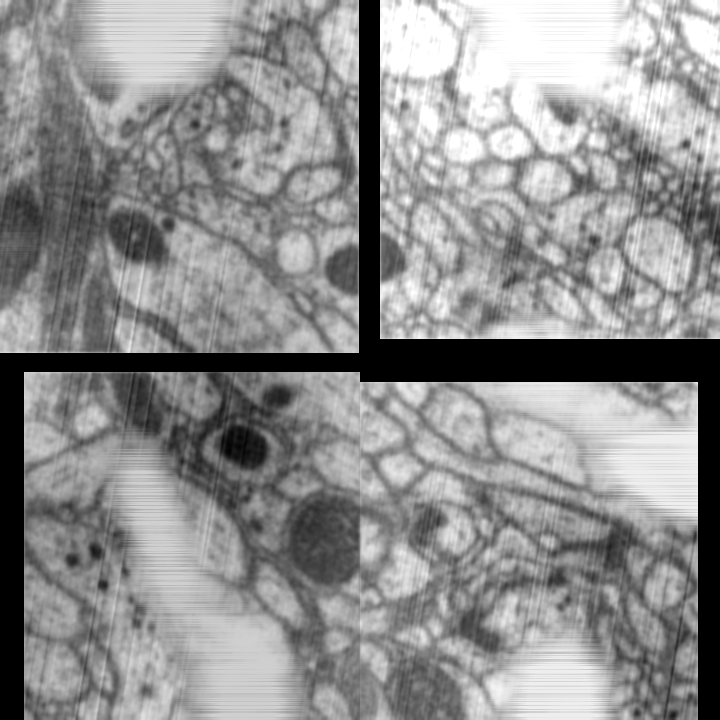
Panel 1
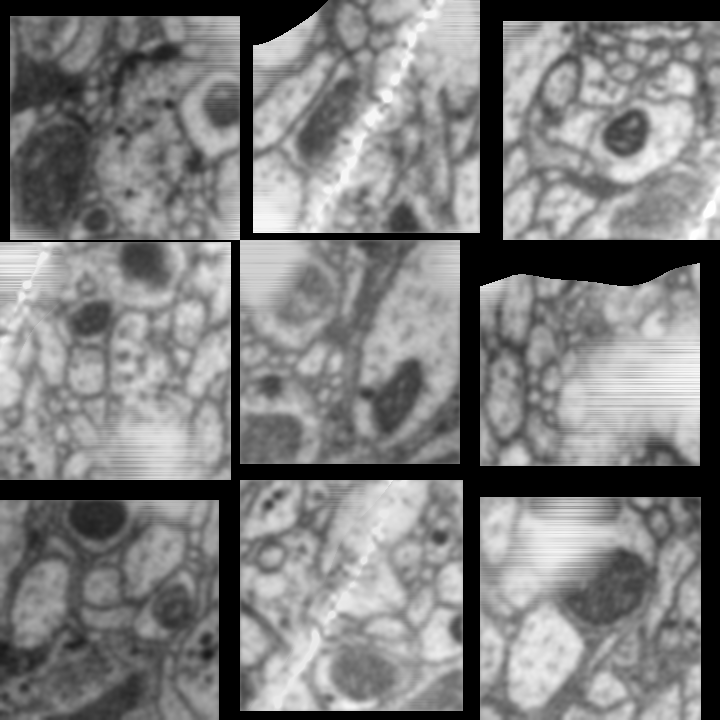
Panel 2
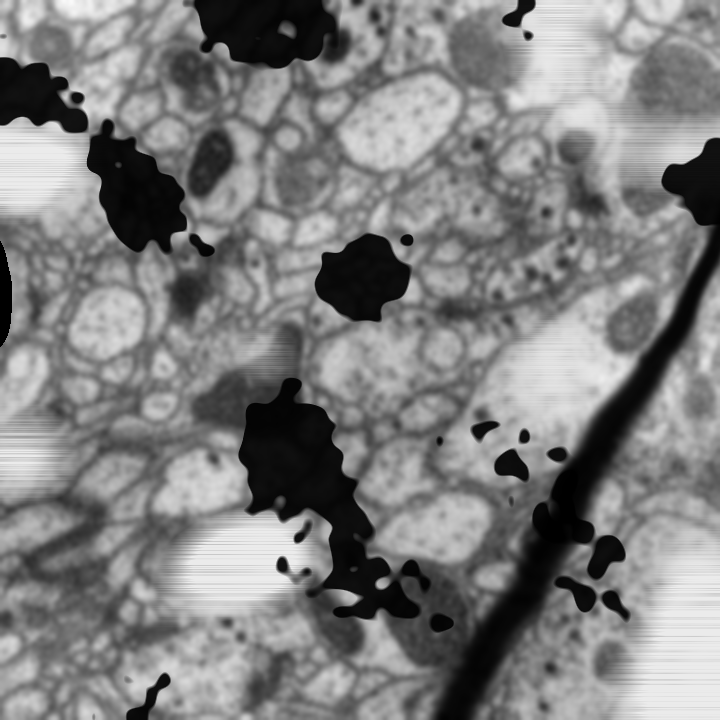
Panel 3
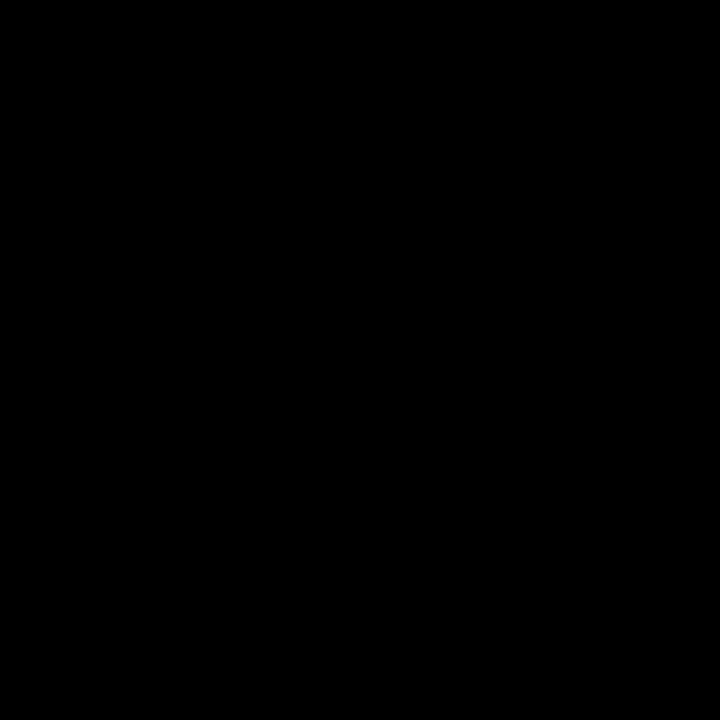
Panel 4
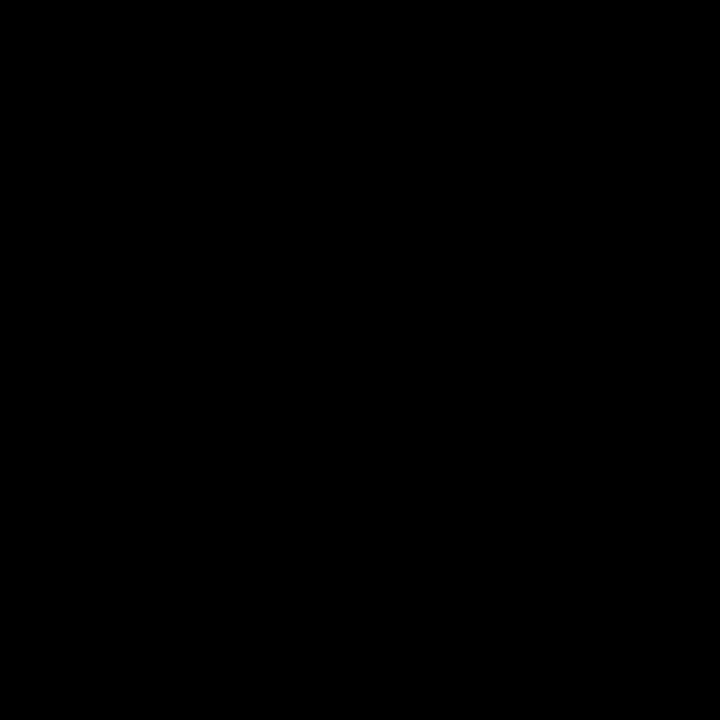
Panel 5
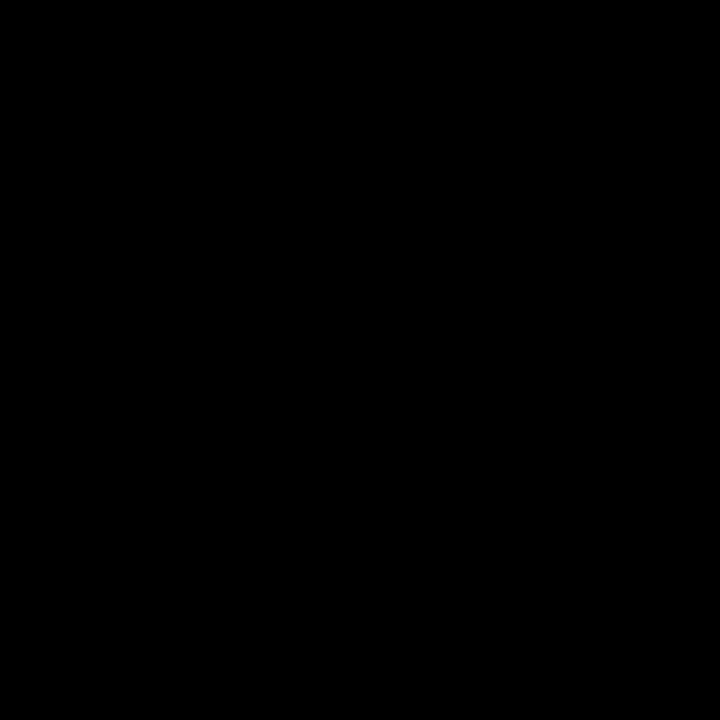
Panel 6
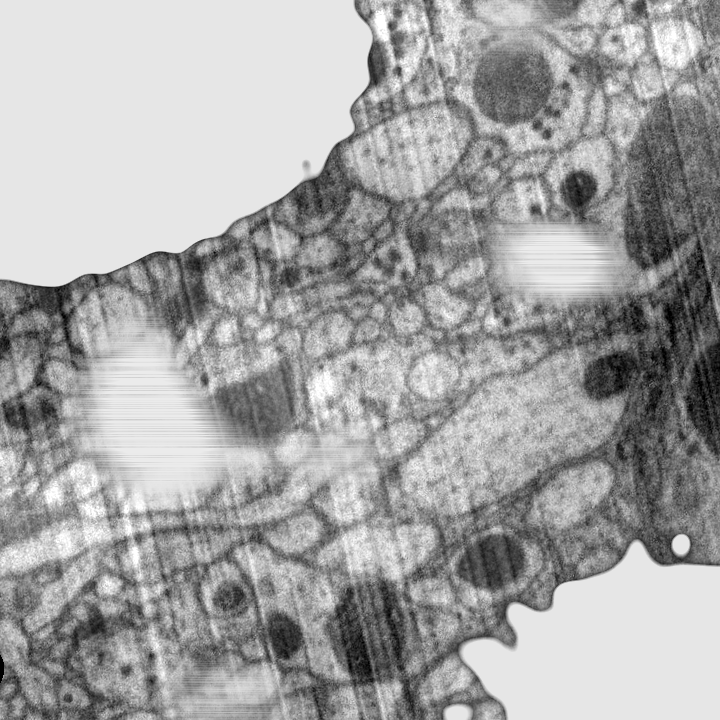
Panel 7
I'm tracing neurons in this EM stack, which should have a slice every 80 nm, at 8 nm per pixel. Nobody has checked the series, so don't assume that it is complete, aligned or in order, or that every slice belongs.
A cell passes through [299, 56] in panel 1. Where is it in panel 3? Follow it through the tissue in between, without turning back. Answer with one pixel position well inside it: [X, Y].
[482, 114]

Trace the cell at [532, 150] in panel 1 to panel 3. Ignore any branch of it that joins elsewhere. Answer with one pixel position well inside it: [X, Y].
[274, 229]

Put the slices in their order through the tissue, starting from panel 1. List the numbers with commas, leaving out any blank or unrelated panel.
1, 7, 3, 2

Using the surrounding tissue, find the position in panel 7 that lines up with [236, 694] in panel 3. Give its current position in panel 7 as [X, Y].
[174, 687]

